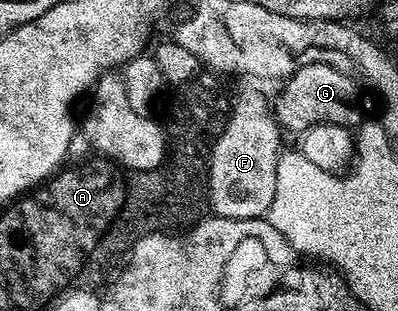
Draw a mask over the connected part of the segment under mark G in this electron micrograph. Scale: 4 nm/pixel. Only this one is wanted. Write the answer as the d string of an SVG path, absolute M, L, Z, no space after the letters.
M309 63L282 82L279 98L274 98L275 120L284 130L302 135L314 125L345 125L358 127L364 124L363 109L359 106L360 82L337 71L325 63Z

